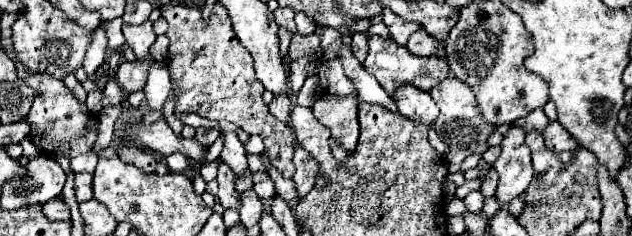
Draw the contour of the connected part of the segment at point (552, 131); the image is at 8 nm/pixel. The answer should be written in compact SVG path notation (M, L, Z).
M549 122L547 128L543 130L543 138L545 138L545 146L553 152L579 148L577 142L573 142L573 138L569 138L569 134L565 134L565 130L561 130L559 122Z

